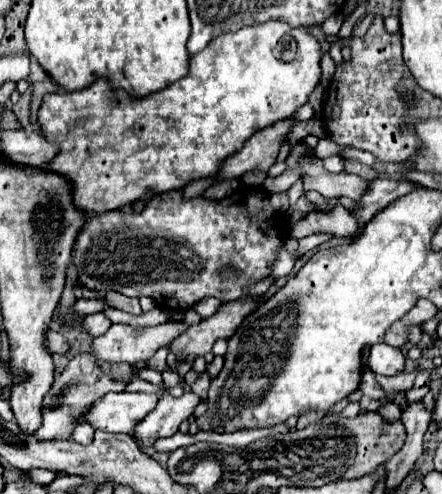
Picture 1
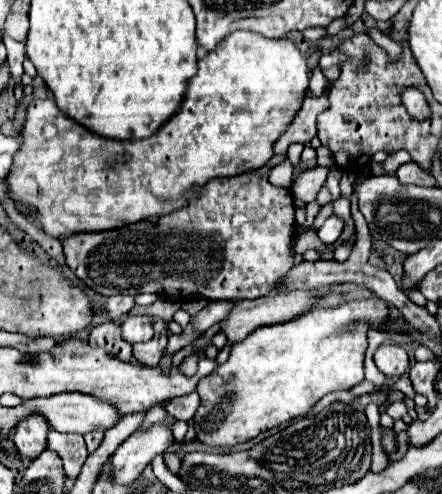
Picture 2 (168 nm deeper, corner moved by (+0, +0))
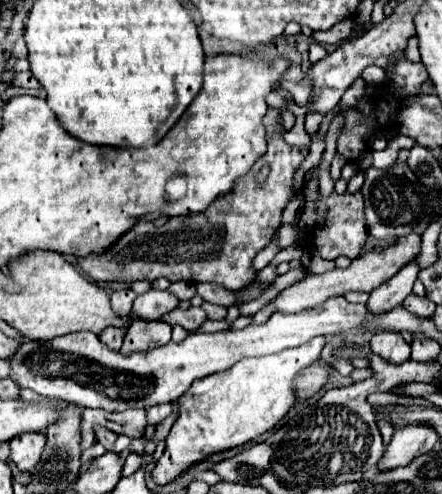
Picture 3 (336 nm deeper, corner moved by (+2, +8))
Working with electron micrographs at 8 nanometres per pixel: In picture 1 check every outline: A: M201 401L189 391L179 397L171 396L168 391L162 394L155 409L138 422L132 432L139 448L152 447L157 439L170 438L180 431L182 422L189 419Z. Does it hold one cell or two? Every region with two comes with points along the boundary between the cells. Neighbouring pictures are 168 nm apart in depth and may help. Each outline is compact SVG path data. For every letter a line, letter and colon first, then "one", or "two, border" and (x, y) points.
A: one

